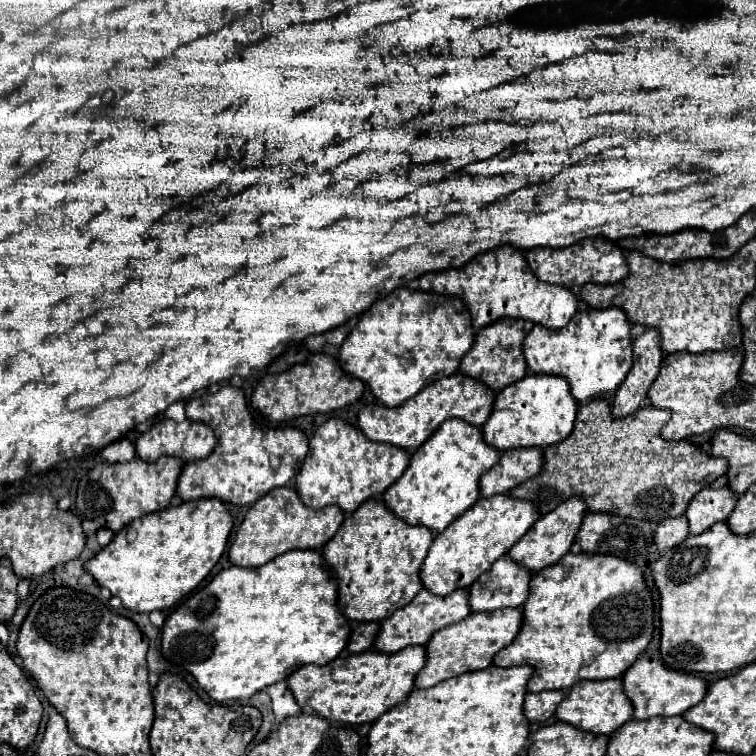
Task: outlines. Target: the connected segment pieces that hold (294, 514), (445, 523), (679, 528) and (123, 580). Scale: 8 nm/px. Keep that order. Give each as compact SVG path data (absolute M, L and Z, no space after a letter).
M274 488L268 492L268 496L260 498L246 514L244 522L240 524L234 542L228 550L228 560L234 566L242 568L254 568L270 562L278 554L284 554L288 550L320 550L340 528L344 520L344 514L338 506L326 506L320 510L308 508L300 502L294 488Z
M446 420L412 456L404 474L384 492L384 504L412 526L426 526L432 532L446 530L478 498L478 480L500 454L482 442L480 430L464 420Z
M684 516L668 518L656 526L654 544L658 550L666 550L680 544L686 536L688 536L688 520L684 520Z
M220 500L184 502L133 520L84 564L84 570L118 596L124 608L168 612L208 576L226 548L230 530L232 518Z

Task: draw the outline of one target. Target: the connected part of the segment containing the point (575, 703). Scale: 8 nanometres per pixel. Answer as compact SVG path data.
M620 678L616 680L580 680L576 682L566 698L556 708L556 718L570 726L576 726L584 732L606 734L616 732L624 722L632 718L632 706L624 700L624 692L620 692Z

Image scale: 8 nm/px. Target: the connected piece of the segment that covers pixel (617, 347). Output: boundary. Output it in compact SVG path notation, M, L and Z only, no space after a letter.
M620 308L578 310L574 318L560 330L534 326L522 346L526 366L534 374L552 374L568 382L570 394L578 402L612 392L620 386L632 366L630 322Z

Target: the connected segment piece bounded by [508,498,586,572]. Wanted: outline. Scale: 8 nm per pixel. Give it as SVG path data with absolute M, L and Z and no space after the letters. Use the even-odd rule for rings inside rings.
M570 498L562 504L558 504L552 512L548 512L536 520L536 524L508 550L508 556L516 564L528 568L530 572L540 572L542 568L556 564L570 550L584 514L586 514L586 506L584 506L584 502L580 502L580 498Z

